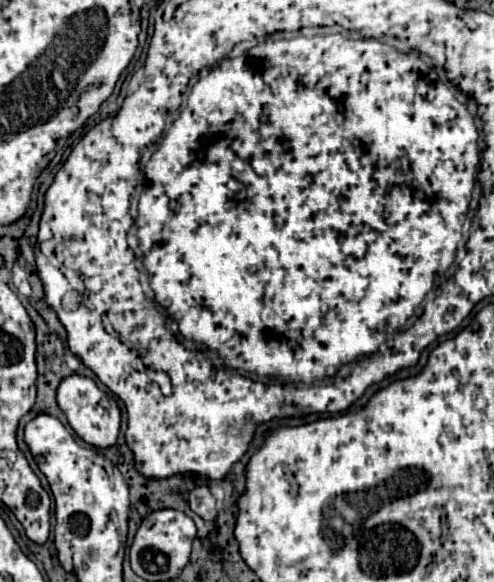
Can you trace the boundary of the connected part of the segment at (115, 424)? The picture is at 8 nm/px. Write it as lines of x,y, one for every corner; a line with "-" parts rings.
79,374
67,376
59,384
57,402
59,402
59,408
65,412
69,426
75,430
75,434
81,440
85,440
87,444
91,444
95,448
115,446
117,436
119,436
119,428
121,428
121,410
115,402
115,398
111,398
107,392
99,390
91,378
85,378

